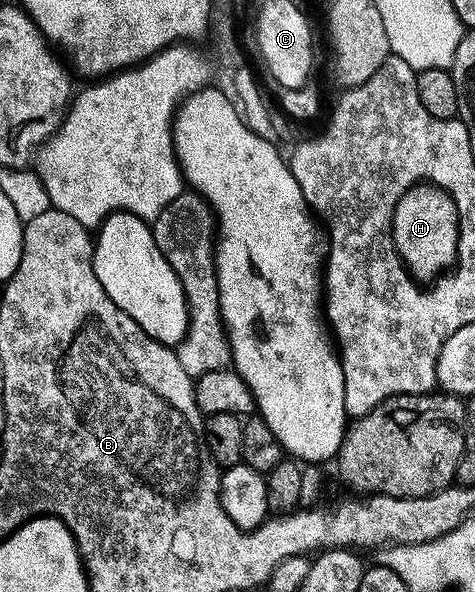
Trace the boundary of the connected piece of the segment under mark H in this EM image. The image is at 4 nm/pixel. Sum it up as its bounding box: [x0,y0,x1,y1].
[394,184,458,280]

